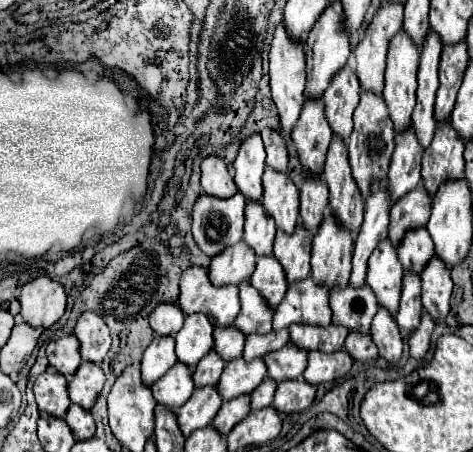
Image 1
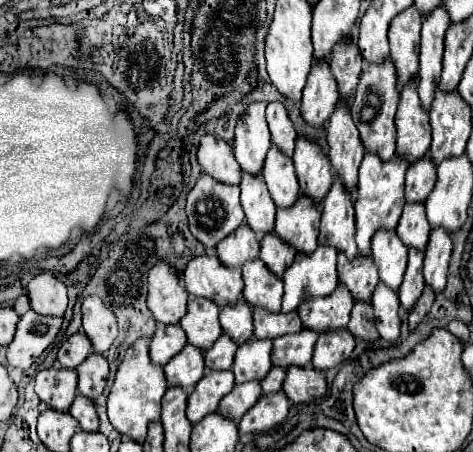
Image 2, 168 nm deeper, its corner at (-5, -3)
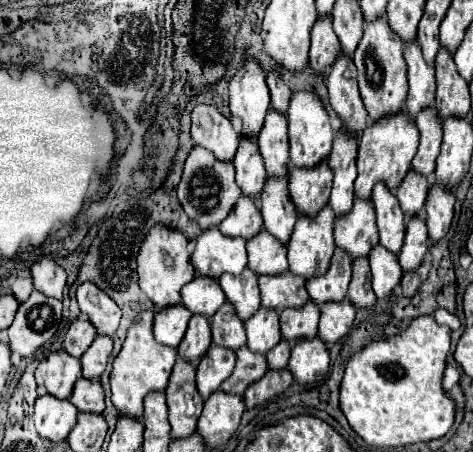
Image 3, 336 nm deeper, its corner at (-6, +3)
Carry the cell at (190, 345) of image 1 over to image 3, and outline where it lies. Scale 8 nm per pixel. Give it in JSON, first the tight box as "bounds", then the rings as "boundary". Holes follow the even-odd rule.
{"bounds":[182,276,226,320],"boundary":[[[196,276],[182,288],[182,302],[192,314],[210,320],[226,302],[226,298],[216,280],[200,280],[200,276]]]}

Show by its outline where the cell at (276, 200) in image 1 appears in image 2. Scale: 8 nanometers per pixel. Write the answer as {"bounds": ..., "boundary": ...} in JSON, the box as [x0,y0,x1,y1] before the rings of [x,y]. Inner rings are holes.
{"bounds":[261,146,299,208],"boundary":[[[271,146],[267,152],[261,176],[265,178],[265,184],[277,208],[289,208],[297,200],[299,182],[293,170],[293,160],[277,146]]]}

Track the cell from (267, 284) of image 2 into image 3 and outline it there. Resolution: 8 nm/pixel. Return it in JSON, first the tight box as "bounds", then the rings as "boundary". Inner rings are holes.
{"bounds":[246,232,288,276],"boundary":[[[260,232],[260,236],[254,236],[246,242],[248,248],[248,268],[256,276],[278,276],[288,272],[288,260],[286,260],[286,248],[282,244],[276,244],[268,232]]]}

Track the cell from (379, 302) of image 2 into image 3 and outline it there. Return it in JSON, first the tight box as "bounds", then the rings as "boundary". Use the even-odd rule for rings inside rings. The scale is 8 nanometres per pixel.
{"bounds":[370,248,402,302],"boundary":[[[374,248],[370,256],[370,266],[372,266],[372,288],[378,300],[390,302],[394,286],[400,284],[402,280],[402,268],[398,264],[398,258],[392,256],[386,248]]]}

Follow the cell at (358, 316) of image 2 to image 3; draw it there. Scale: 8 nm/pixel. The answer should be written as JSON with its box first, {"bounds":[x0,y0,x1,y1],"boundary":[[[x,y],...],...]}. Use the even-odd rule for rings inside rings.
{"bounds":[348,260,376,308],"boundary":[[[356,260],[354,272],[352,272],[352,282],[348,290],[348,298],[356,308],[374,308],[376,296],[372,292],[370,284],[370,264],[366,260]]]}

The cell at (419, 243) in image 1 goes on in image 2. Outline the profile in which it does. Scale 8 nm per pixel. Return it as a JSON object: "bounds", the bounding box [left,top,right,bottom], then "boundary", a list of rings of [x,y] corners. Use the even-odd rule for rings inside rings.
{"bounds":[395,204,431,250],"boundary":[[[405,204],[403,214],[401,214],[395,230],[405,246],[425,250],[427,240],[429,240],[429,232],[431,232],[431,226],[429,226],[427,216],[425,216],[425,206]]]}

